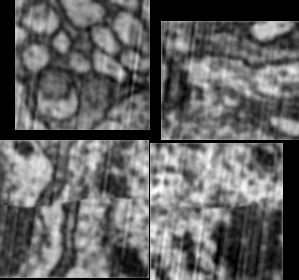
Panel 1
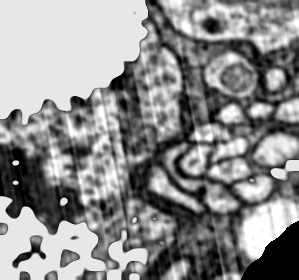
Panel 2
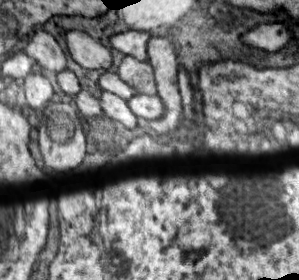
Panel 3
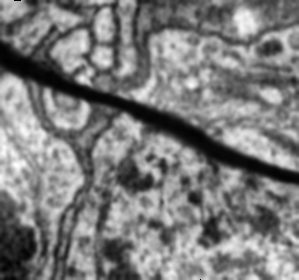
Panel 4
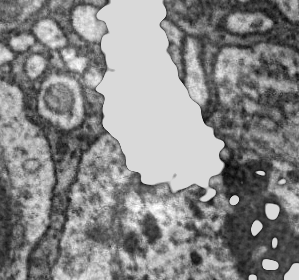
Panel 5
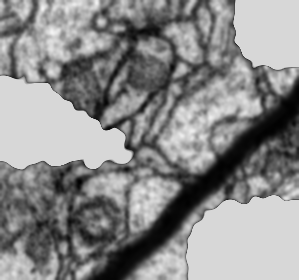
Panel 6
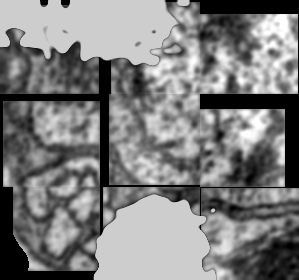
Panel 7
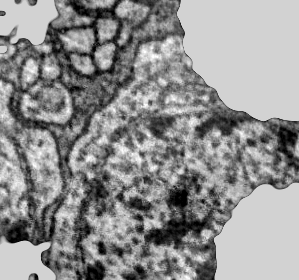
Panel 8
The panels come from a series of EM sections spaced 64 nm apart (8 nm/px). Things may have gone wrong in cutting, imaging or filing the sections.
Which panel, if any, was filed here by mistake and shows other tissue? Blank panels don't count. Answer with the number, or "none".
6

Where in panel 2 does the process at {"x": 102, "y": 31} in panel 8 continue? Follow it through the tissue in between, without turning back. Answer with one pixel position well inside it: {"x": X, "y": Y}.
{"x": 227, "y": 171}

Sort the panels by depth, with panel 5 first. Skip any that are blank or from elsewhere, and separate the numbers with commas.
5, 2, 3, 1, 7, 4, 8

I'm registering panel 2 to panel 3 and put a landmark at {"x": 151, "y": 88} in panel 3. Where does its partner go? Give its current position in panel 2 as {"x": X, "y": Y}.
{"x": 211, "y": 172}

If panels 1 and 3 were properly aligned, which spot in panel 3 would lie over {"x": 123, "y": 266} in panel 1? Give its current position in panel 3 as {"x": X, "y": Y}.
{"x": 108, "y": 252}

